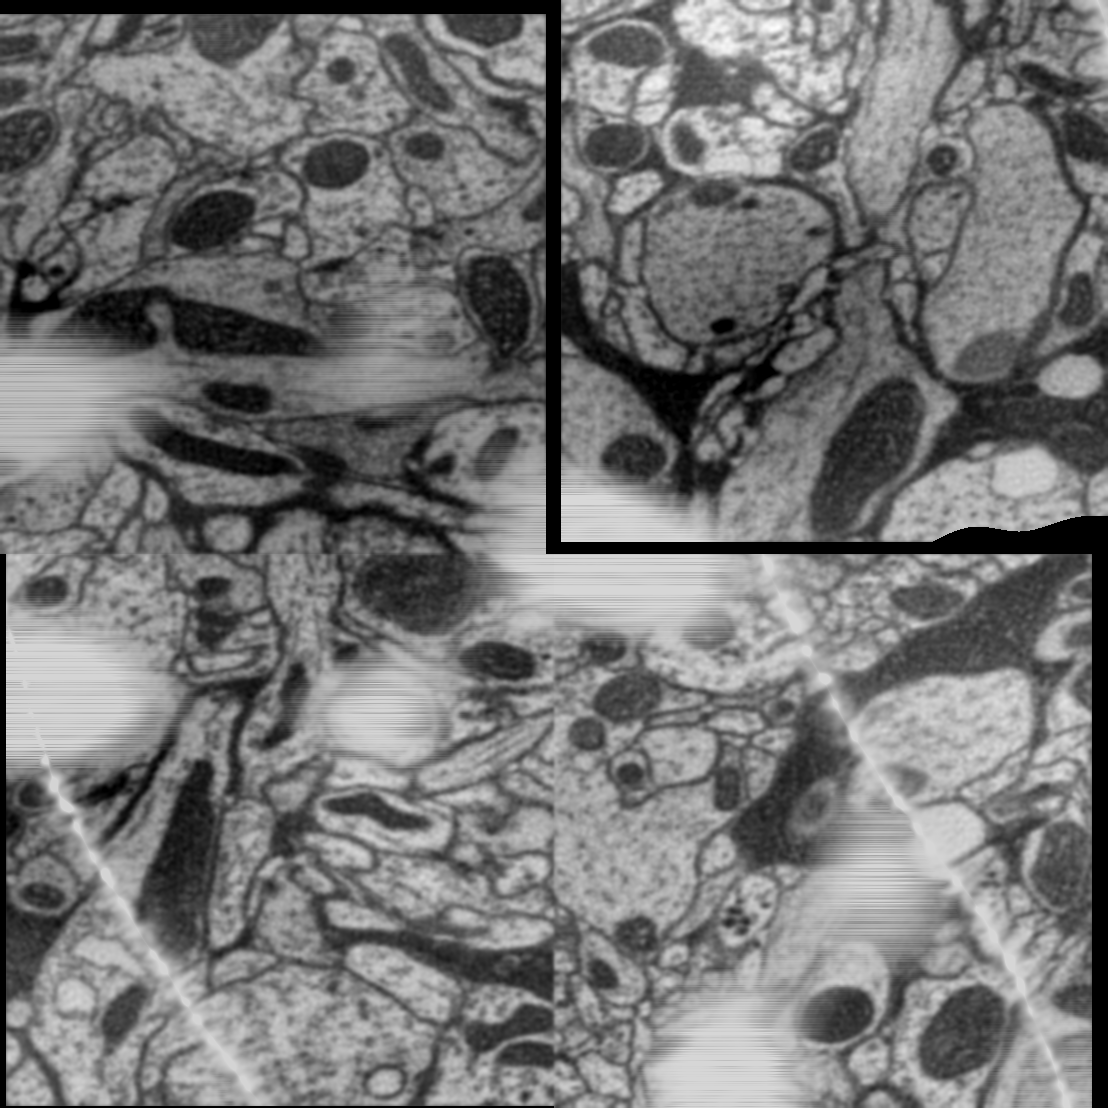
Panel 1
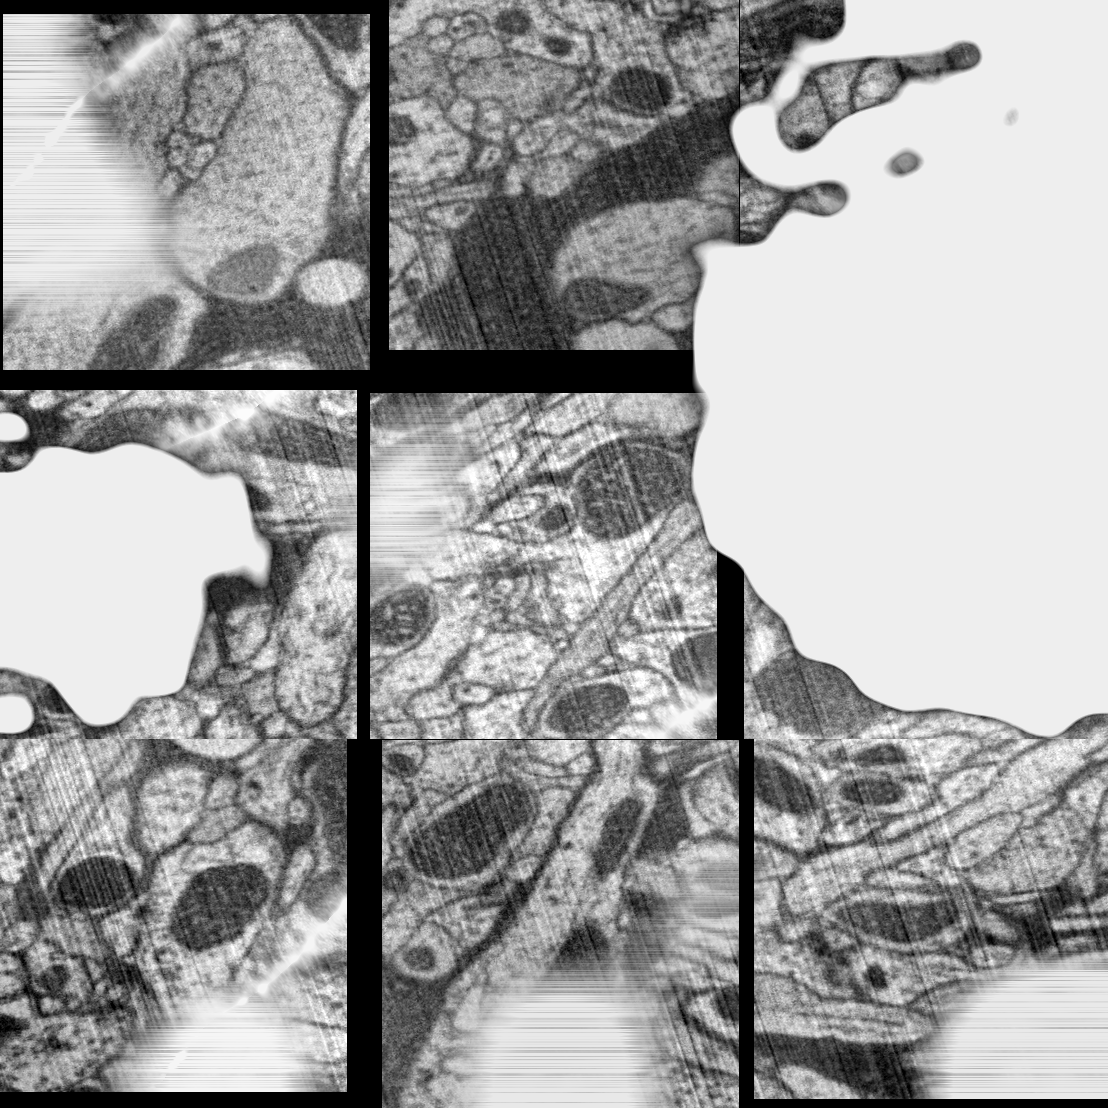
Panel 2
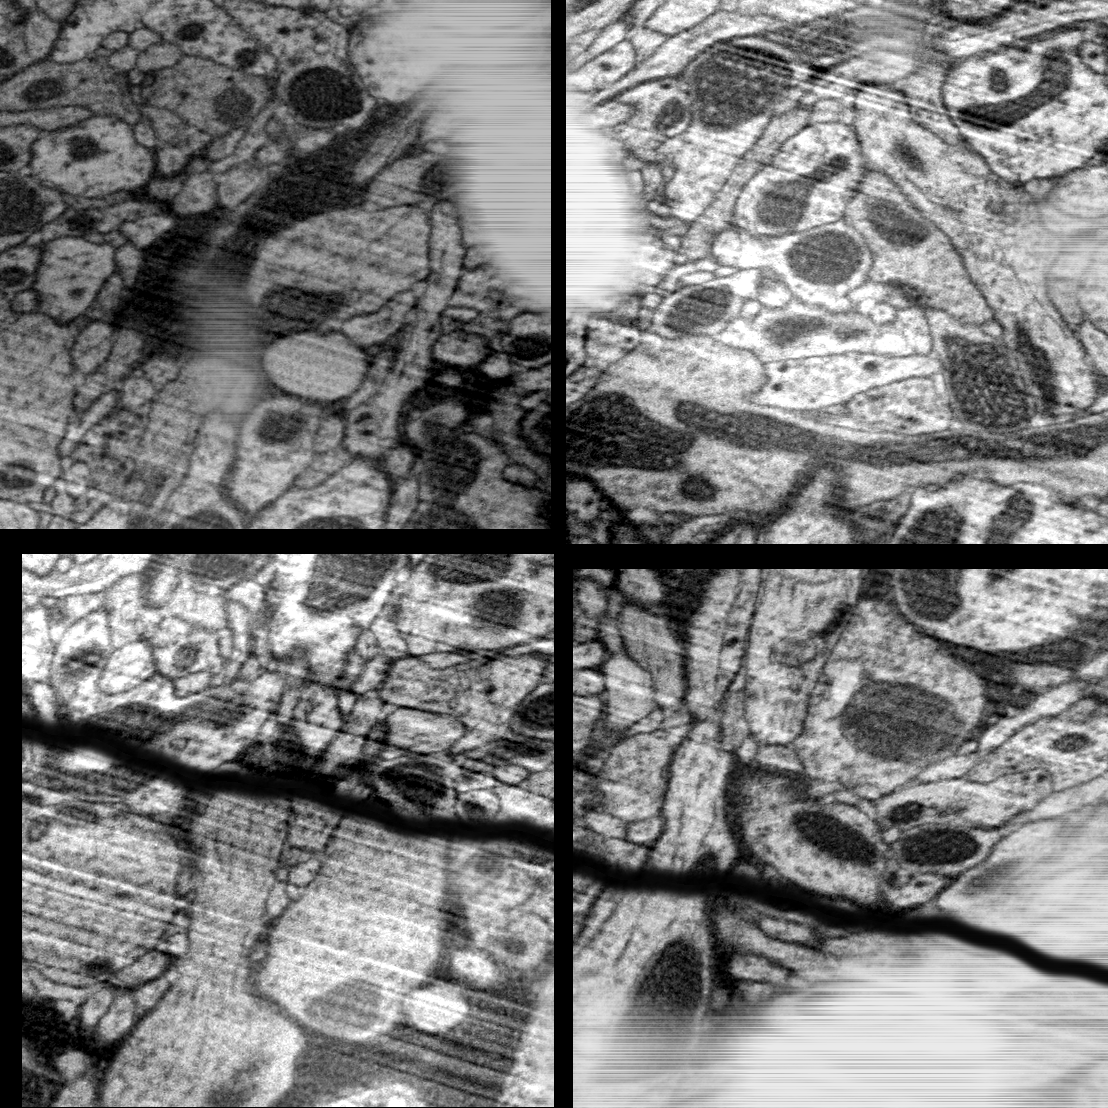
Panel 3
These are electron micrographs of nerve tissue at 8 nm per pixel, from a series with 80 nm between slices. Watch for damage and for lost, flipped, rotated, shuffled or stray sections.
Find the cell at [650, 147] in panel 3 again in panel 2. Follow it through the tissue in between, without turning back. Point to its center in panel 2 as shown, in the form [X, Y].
[556, 518]

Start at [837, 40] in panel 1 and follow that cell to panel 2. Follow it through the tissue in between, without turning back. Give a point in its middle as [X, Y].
[52, 973]

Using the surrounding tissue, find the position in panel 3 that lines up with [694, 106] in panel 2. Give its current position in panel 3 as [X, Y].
[380, 112]

